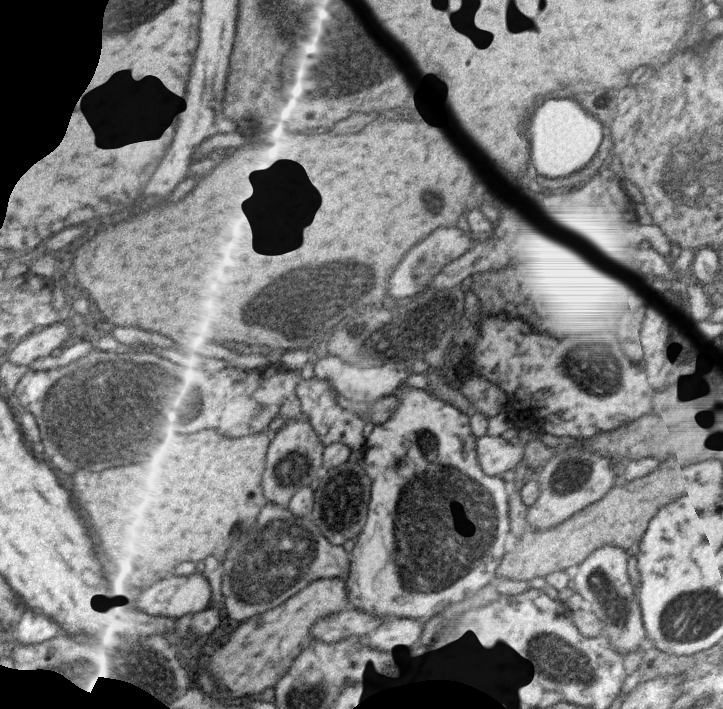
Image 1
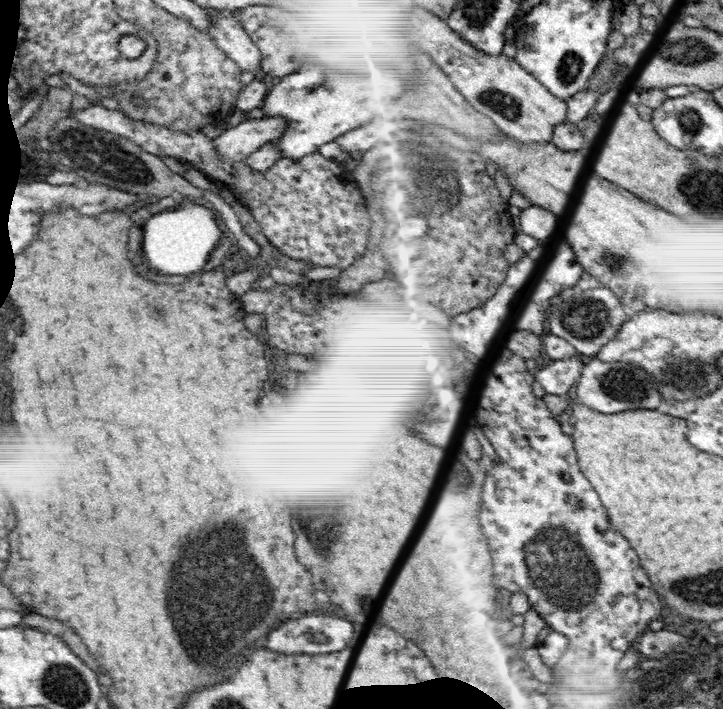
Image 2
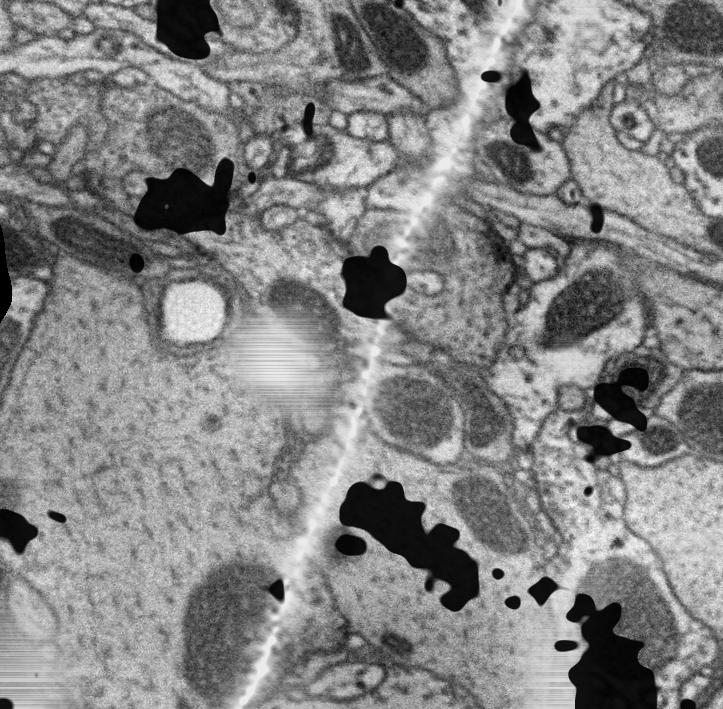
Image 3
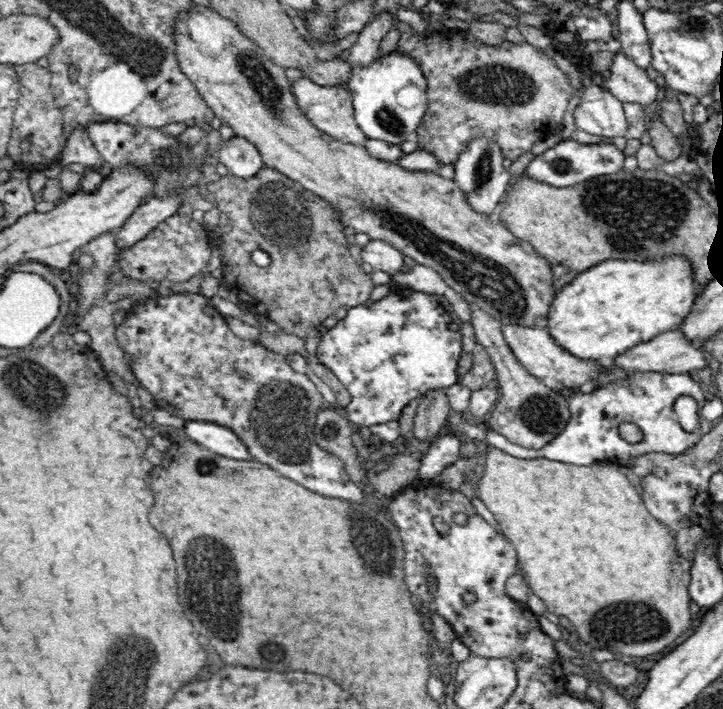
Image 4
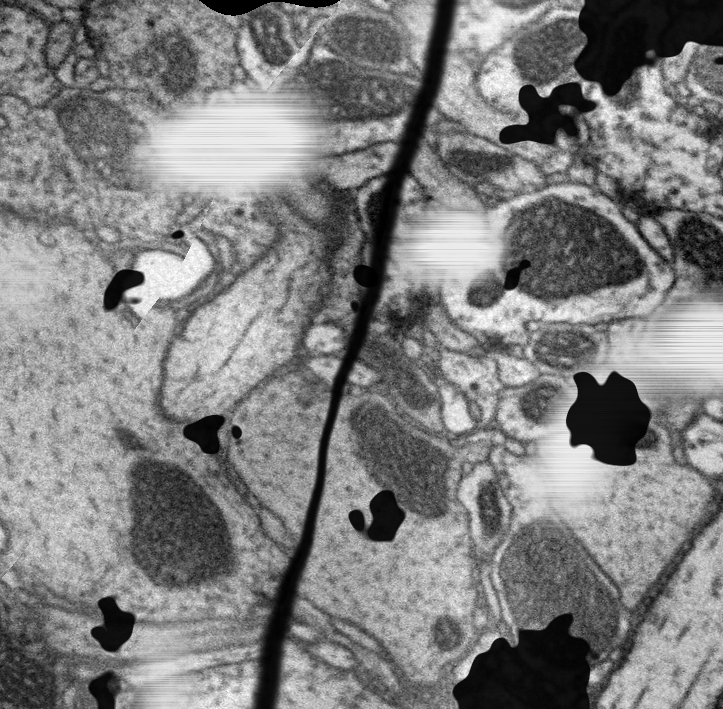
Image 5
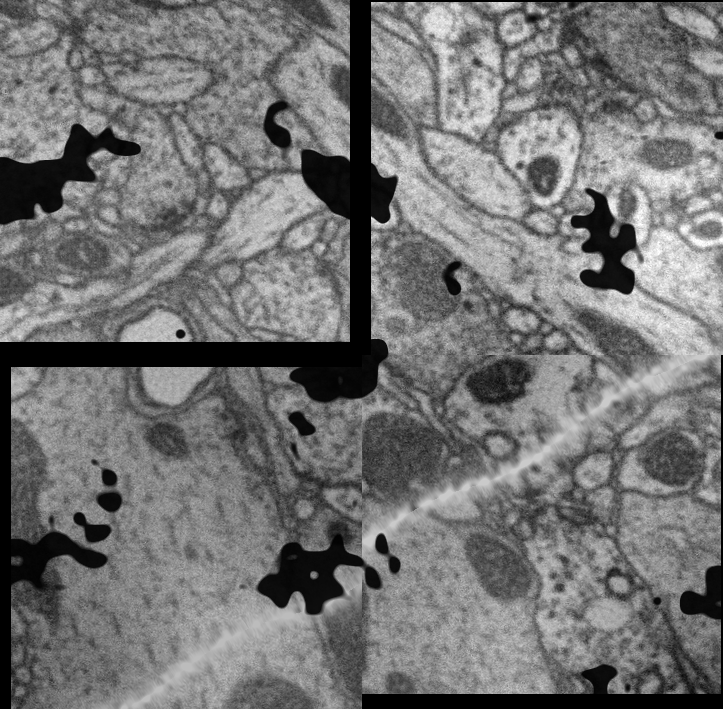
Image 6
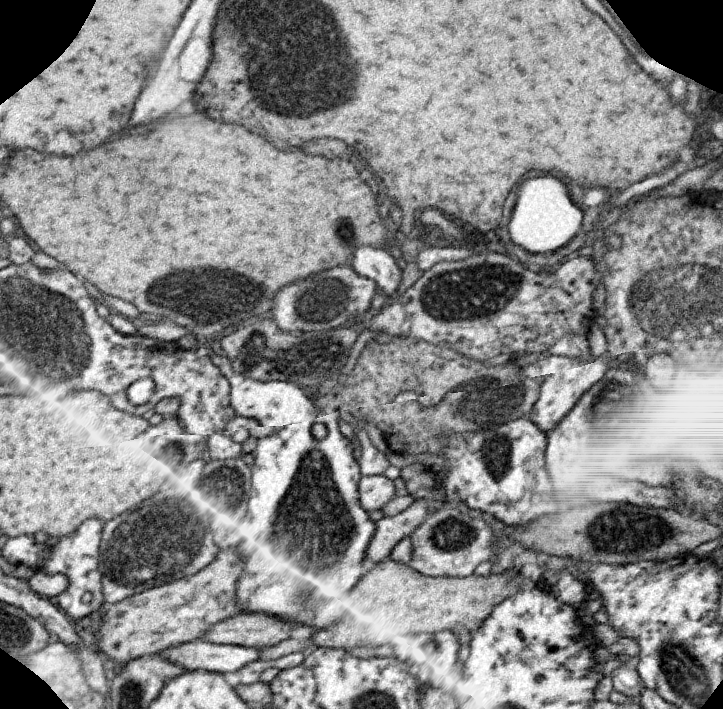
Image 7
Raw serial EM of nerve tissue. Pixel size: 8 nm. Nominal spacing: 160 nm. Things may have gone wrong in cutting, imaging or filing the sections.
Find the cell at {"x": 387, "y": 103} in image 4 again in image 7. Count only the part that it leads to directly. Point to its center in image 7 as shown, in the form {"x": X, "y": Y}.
{"x": 531, "y": 667}

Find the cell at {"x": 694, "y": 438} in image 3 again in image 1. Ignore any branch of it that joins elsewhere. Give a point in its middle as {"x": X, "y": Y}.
{"x": 281, "y": 552}

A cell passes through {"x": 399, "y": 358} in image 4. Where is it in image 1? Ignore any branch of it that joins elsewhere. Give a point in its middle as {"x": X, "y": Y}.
{"x": 431, "y": 537}

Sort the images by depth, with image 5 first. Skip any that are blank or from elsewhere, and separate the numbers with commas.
5, 1, 7, 3, 2, 6, 4

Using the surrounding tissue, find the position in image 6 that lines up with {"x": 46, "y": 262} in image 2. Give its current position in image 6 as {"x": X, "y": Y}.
{"x": 58, "y": 395}

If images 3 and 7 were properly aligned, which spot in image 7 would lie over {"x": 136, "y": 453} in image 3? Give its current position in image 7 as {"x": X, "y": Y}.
{"x": 470, "y": 71}

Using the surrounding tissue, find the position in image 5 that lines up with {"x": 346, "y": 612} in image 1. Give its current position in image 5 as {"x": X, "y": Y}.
{"x": 664, "y": 302}

